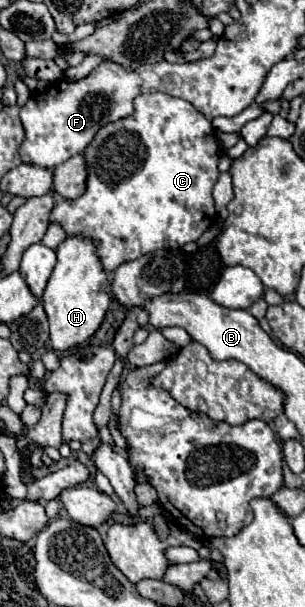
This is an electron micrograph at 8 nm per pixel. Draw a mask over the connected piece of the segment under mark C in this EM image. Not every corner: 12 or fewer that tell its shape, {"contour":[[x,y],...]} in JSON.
{"contour":[[136,97],[50,219],[106,271],[216,219],[218,141],[184,99]]}

